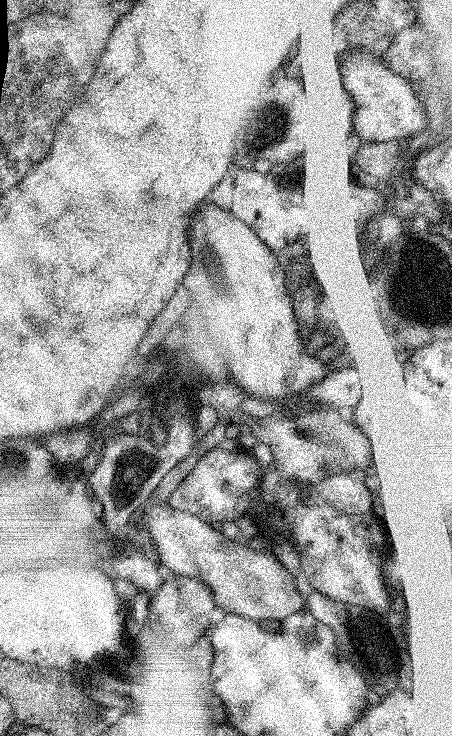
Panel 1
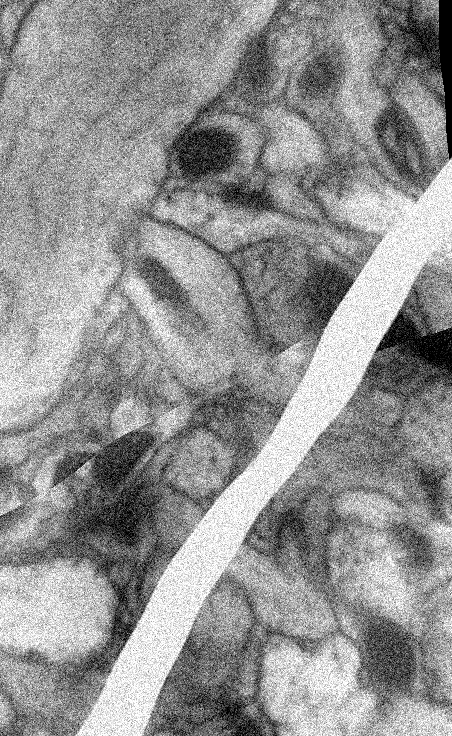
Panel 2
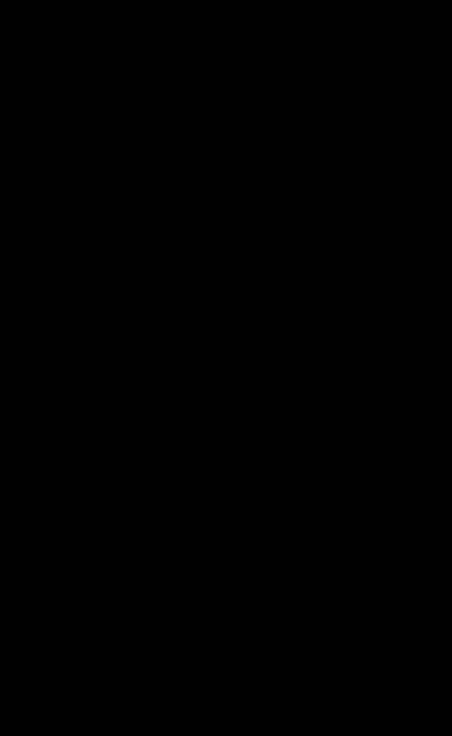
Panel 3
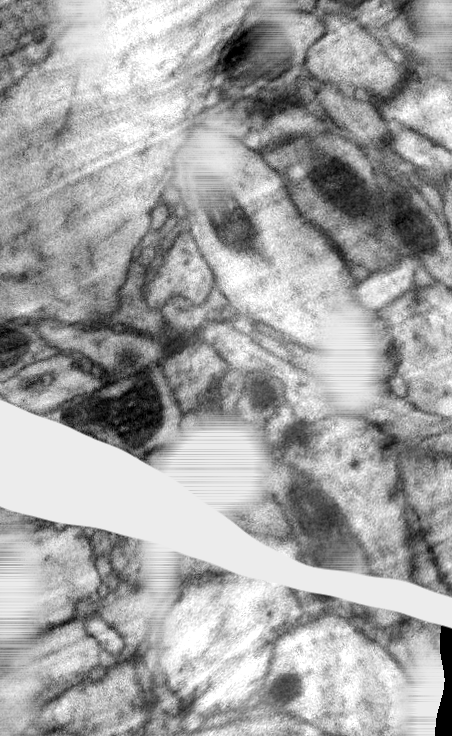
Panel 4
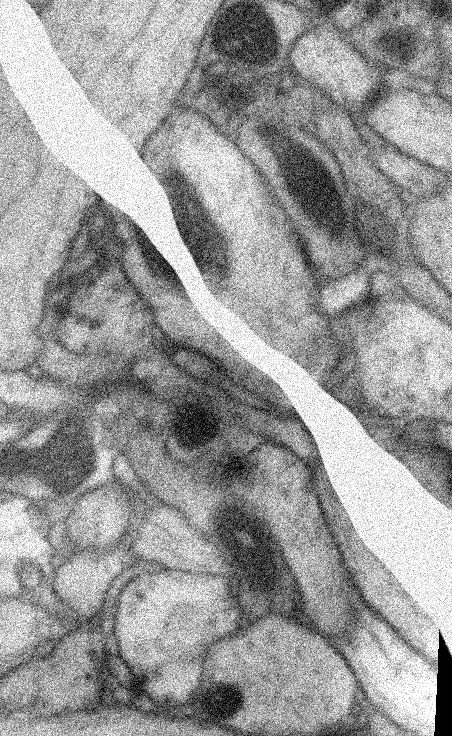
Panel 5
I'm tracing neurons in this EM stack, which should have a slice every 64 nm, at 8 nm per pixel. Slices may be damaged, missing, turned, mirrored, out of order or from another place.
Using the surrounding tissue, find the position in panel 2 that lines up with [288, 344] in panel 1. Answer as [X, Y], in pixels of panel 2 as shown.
[239, 341]

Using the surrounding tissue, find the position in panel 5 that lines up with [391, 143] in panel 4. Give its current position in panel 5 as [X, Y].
[360, 148]

